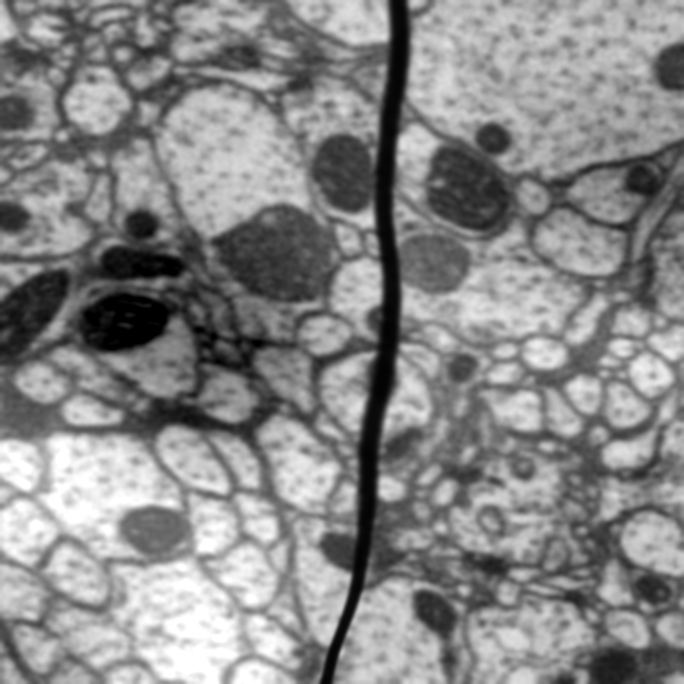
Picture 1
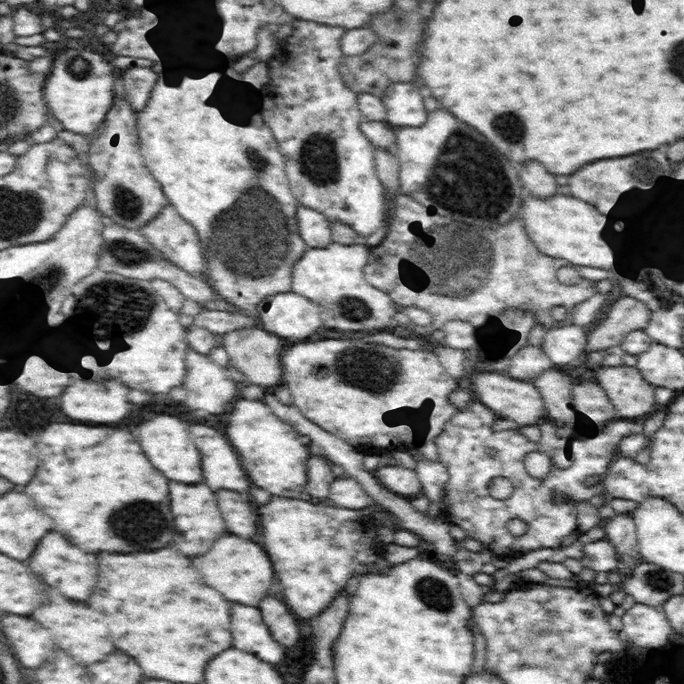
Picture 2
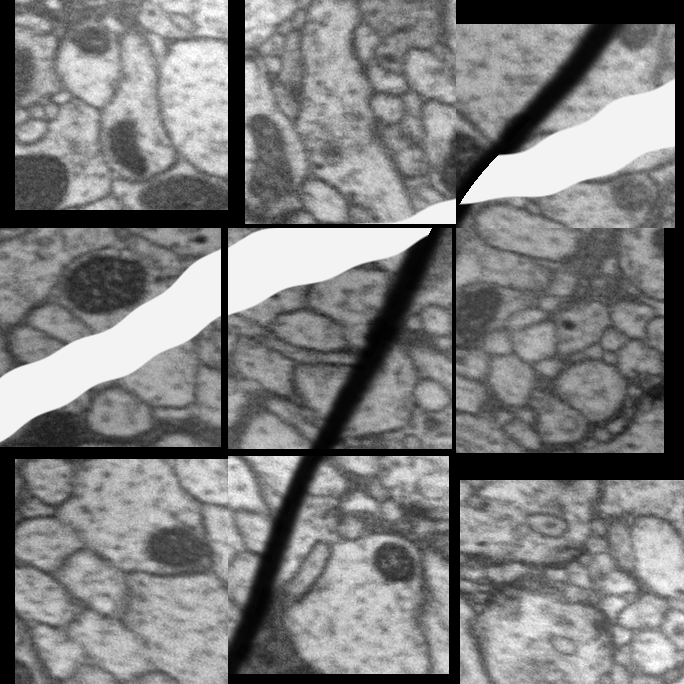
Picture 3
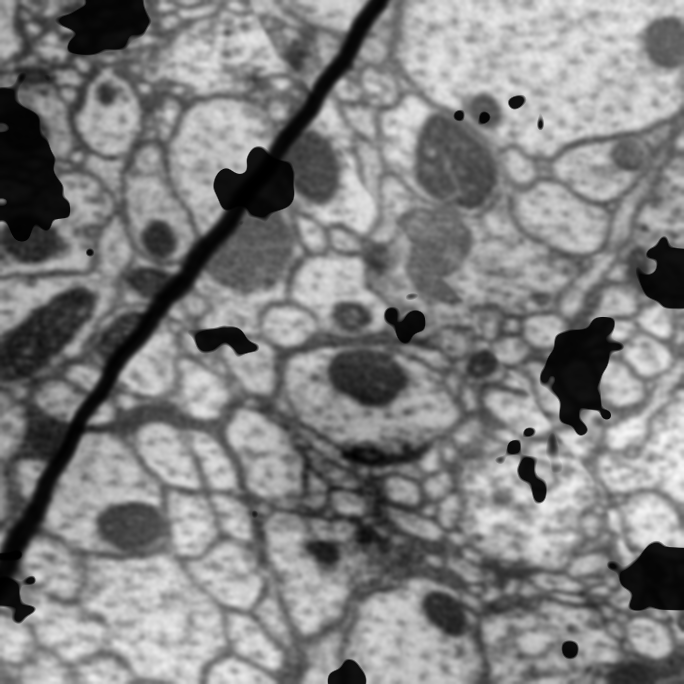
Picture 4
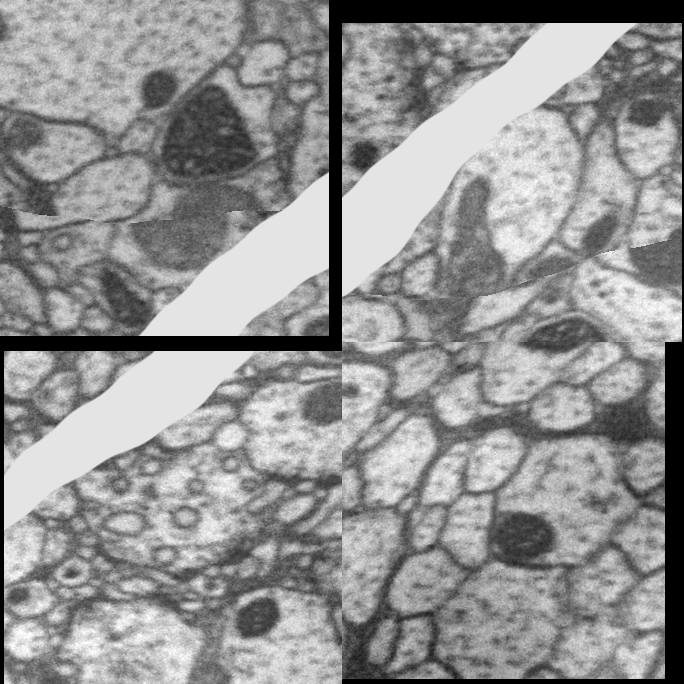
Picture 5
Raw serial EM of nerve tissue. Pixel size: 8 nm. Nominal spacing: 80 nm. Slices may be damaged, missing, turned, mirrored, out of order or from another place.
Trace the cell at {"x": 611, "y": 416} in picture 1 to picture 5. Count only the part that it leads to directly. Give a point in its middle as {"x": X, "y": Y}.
{"x": 21, "y": 368}

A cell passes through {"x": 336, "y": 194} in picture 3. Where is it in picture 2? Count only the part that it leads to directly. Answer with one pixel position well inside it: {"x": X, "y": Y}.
{"x": 313, "y": 226}

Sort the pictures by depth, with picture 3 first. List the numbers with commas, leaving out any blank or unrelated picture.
3, 5, 2, 4, 1

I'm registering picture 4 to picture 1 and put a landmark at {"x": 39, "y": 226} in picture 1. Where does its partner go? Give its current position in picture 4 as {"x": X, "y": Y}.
{"x": 59, "y": 249}

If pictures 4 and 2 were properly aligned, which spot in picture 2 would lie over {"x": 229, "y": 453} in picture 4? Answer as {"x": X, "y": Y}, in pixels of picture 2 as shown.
{"x": 235, "y": 450}

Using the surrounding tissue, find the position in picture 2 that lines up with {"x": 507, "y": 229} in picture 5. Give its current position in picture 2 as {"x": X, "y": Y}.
{"x": 216, "y": 182}

